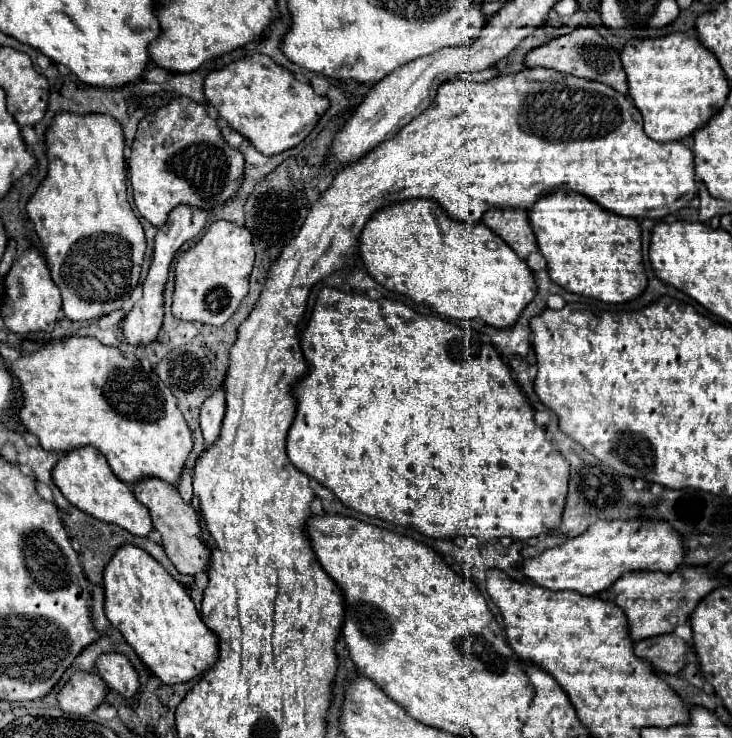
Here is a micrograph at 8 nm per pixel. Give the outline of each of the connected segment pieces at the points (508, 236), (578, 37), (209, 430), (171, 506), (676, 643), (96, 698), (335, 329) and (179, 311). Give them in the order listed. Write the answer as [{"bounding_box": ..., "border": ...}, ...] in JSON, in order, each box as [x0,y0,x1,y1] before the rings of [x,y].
[{"bounding_box":[483,209,539,259],"border":[[[489,209],[483,215],[483,223],[495,235],[499,235],[521,259],[527,259],[539,249],[529,215],[523,209]]]},{"bounding_box":[525,27,627,95],"border":[[[579,27],[563,37],[551,39],[549,43],[533,49],[525,57],[525,65],[527,67],[549,67],[559,73],[569,73],[569,75],[591,79],[591,81],[599,81],[599,83],[605,83],[605,85],[613,87],[615,91],[627,95],[627,79],[625,79],[625,71],[623,71],[619,53],[615,55],[615,49],[611,49],[607,45],[607,41],[597,33],[597,29],[591,29],[591,27]]]},{"bounding_box":[201,385,225,447],"border":[[[221,385],[219,391],[207,397],[207,403],[203,403],[201,407],[201,431],[203,431],[207,447],[219,437],[223,415],[225,415],[225,391]]]},{"bounding_box":[133,477,211,575],"border":[[[149,477],[149,479],[143,479],[141,483],[135,483],[133,493],[149,509],[151,519],[153,519],[153,527],[161,535],[163,549],[167,551],[167,557],[179,569],[179,573],[181,575],[205,573],[209,569],[209,563],[211,563],[211,559],[209,559],[211,549],[203,539],[203,533],[201,533],[201,527],[199,527],[199,515],[195,513],[195,509],[189,503],[185,503],[181,499],[177,487]]]},{"bounding_box":[635,633,691,673],"border":[[[675,633],[649,637],[635,643],[635,653],[647,659],[655,671],[679,673],[687,665],[687,653],[691,651],[689,643],[685,643]]]},{"bounding_box":[59,671,107,715],"border":[[[77,671],[59,693],[59,707],[67,713],[89,715],[107,695],[107,685],[97,673]]]},{"bounding_box":[287,287,569,543],"border":[[[325,287],[317,297],[311,321],[301,335],[301,349],[309,365],[309,375],[303,377],[293,391],[297,399],[297,415],[289,429],[287,455],[299,471],[331,489],[347,507],[371,517],[385,519],[393,525],[415,527],[419,533],[435,539],[453,539],[462,535],[477,537],[483,543],[501,537],[527,541],[541,533],[551,533],[559,529],[567,499],[569,463],[559,451],[555,451],[553,443],[545,435],[545,429],[535,427],[533,409],[527,403],[527,397],[513,381],[509,367],[495,353],[493,345],[477,343],[457,325],[439,317],[419,315],[401,301],[375,301],[361,293],[355,295]]]},{"bounding_box":[173,221,255,325],"border":[[[215,221],[197,245],[185,251],[175,265],[173,315],[185,321],[223,325],[249,291],[249,275],[255,261],[251,233],[229,221]]]}]

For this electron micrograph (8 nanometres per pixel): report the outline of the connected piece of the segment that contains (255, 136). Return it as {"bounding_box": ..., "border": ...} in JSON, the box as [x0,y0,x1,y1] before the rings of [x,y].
{"bounding_box":[205,55,329,155],"border":[[[253,55],[209,73],[205,77],[205,97],[263,155],[277,155],[299,145],[329,107],[327,97],[317,95],[309,83],[301,83],[267,55]]]}

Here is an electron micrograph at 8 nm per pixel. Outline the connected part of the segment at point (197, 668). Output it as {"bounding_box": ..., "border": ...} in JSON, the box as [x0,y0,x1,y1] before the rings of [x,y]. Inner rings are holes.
{"bounding_box":[103,545,219,685],"border":[[[123,545],[117,549],[115,557],[109,561],[103,573],[105,583],[105,615],[117,627],[127,643],[135,649],[141,661],[167,685],[187,683],[193,677],[209,671],[219,657],[219,639],[217,635],[203,623],[195,603],[191,601],[187,589],[177,583],[149,553],[135,545]]]}

